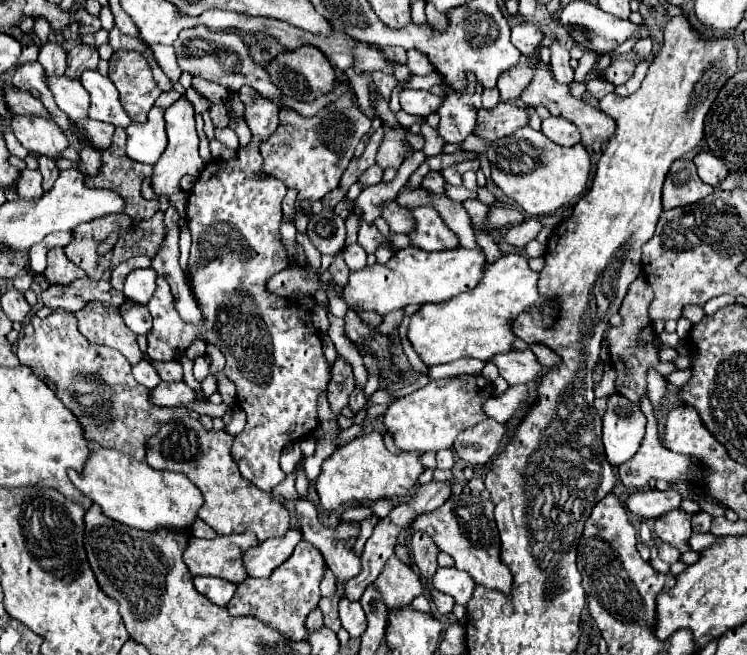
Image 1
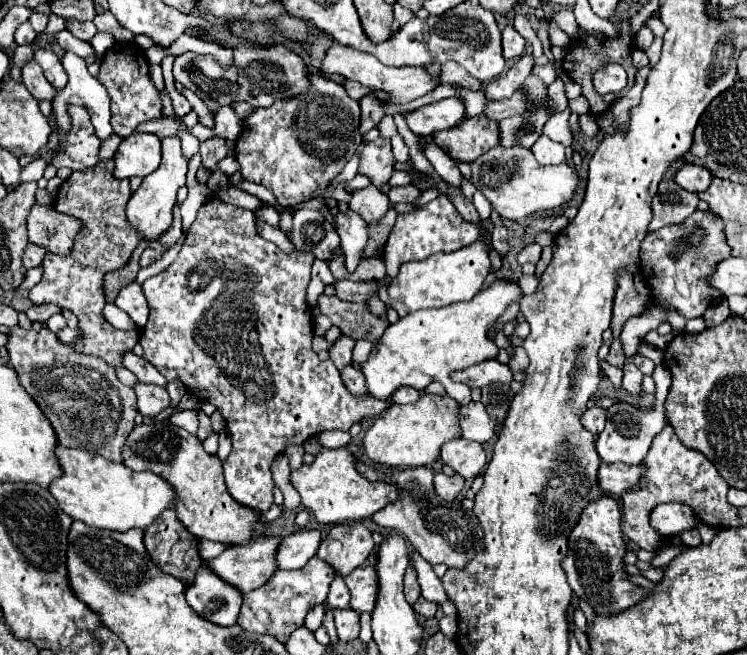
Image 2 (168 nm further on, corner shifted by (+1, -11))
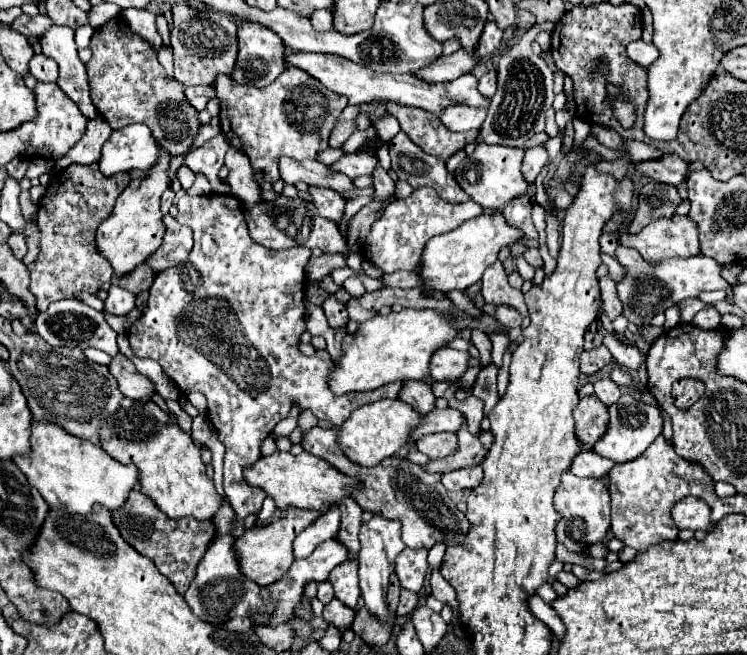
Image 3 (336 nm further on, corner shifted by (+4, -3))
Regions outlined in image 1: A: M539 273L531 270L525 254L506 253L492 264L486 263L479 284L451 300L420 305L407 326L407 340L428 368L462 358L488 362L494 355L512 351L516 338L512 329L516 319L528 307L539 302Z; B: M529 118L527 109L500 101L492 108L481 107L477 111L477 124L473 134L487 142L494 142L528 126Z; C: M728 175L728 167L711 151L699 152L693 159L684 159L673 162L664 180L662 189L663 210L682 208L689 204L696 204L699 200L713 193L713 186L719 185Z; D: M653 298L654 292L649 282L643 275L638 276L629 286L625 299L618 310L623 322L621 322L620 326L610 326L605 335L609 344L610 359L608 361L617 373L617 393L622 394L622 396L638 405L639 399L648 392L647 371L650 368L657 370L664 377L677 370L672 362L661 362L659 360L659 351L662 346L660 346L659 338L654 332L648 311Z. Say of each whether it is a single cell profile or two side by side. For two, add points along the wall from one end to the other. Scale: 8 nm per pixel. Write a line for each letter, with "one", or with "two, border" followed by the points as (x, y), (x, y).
A: one
B: one
C: two, border (693, 159), (697, 175), (712, 186)
D: one

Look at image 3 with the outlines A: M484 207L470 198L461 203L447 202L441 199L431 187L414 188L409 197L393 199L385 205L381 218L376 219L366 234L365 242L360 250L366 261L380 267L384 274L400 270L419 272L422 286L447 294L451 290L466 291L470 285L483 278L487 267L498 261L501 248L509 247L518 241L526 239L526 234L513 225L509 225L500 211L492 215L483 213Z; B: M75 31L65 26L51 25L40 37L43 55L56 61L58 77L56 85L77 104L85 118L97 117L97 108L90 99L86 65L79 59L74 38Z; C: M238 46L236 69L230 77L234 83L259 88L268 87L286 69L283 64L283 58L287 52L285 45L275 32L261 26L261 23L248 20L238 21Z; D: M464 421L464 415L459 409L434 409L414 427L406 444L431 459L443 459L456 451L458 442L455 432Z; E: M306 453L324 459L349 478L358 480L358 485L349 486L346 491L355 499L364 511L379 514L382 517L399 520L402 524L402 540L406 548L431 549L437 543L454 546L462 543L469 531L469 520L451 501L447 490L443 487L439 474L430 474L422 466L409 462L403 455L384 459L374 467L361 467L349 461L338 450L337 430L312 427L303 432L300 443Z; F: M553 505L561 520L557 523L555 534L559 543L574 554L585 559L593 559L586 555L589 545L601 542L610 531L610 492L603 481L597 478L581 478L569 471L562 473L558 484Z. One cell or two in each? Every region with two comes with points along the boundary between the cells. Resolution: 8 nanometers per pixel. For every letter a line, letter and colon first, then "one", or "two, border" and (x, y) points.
A: two, border (482, 214), (469, 218), (460, 225), (433, 236), (424, 246), (419, 272)
B: one
C: one
D: two, border (454, 432), (439, 431), (425, 434), (413, 446)
E: one
F: one

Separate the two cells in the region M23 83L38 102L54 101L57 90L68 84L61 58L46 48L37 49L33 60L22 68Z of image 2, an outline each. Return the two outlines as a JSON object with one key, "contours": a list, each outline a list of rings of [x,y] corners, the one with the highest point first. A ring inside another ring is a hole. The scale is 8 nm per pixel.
{"contours":[[[[46,48],[37,49],[34,52],[33,60],[42,68],[43,75],[56,90],[64,89],[68,84],[68,76],[65,74],[65,69],[62,65],[61,58]]],[[[31,60],[22,68],[23,83],[29,94],[38,102],[40,101],[54,101],[57,90],[50,82],[46,80],[43,75],[42,68],[35,60]]]]}

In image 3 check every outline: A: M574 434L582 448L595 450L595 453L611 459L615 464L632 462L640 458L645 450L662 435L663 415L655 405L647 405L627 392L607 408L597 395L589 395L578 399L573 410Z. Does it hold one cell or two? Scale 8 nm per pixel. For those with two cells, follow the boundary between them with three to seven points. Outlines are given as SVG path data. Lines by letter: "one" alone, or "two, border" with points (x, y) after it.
A: two, border (608, 408), (609, 420), (607, 428), (593, 446), (594, 449)

